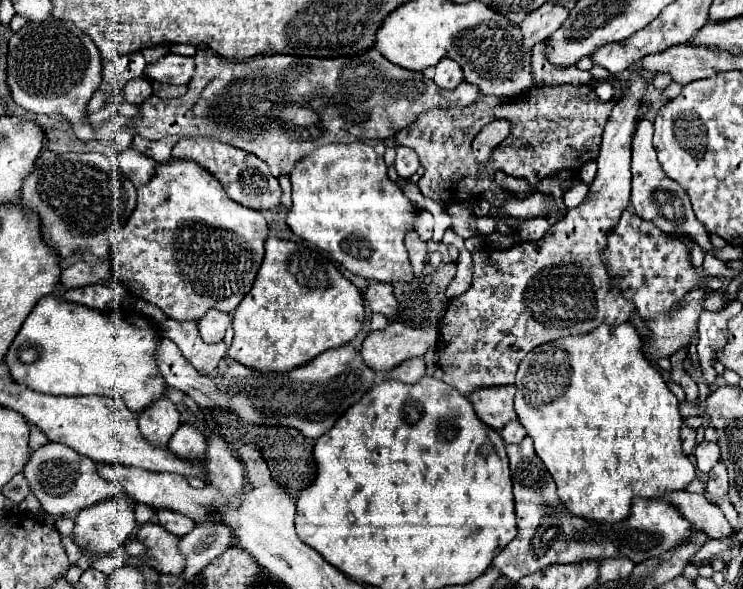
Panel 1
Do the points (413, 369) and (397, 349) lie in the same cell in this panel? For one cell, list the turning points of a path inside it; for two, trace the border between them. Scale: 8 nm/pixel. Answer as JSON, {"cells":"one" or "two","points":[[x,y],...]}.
{"cells":"two","points":[[380,375],[381,373],[393,370],[402,362],[412,358],[423,357]]}

